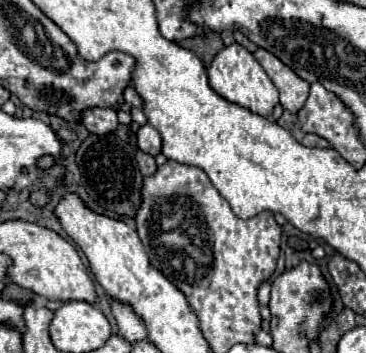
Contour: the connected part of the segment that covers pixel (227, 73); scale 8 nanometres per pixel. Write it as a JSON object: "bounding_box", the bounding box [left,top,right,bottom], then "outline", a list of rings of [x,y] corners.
{"bounding_box":[209,43,279,117],"outline":[[[233,43],[223,47],[211,61],[209,69],[209,85],[227,101],[237,103],[261,117],[271,117],[275,105],[279,103],[279,93],[277,87],[273,85],[273,81],[269,79],[269,75],[263,71],[263,67],[259,65],[259,61],[253,57],[253,53],[249,53],[243,45]]]}

